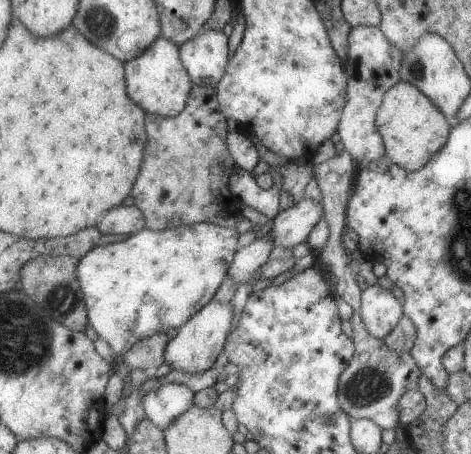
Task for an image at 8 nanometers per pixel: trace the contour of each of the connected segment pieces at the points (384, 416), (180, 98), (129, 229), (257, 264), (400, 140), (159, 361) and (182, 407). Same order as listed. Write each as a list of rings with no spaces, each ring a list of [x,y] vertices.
[[[354,313],[350,320],[353,326],[353,341],[355,342],[355,355],[351,358],[346,370],[341,374],[338,383],[338,400],[342,410],[349,414],[352,420],[370,419],[381,429],[395,428],[401,424],[399,416],[400,397],[409,390],[419,388],[421,370],[415,363],[411,353],[400,354],[390,350],[383,340],[374,338],[366,328],[362,317]]]
[[[162,36],[141,55],[125,62],[125,81],[129,97],[147,113],[161,117],[178,116],[186,108],[193,85],[180,58],[179,46]]]
[[[135,205],[110,209],[100,218],[97,226],[102,234],[136,234],[146,228],[144,213]]]
[[[267,234],[256,239],[251,245],[238,249],[226,277],[233,280],[236,288],[244,282],[251,282],[257,270],[270,259],[273,247],[273,240]]]
[[[401,80],[391,86],[377,112],[375,122],[385,144],[385,156],[407,171],[417,171],[446,144],[451,124],[445,114],[416,86]]]
[[[166,333],[153,334],[136,341],[134,346],[123,352],[121,359],[131,369],[153,372],[165,362],[165,348],[169,340]]]
[[[165,384],[143,399],[143,409],[157,427],[164,430],[195,402],[195,392],[187,385]]]

